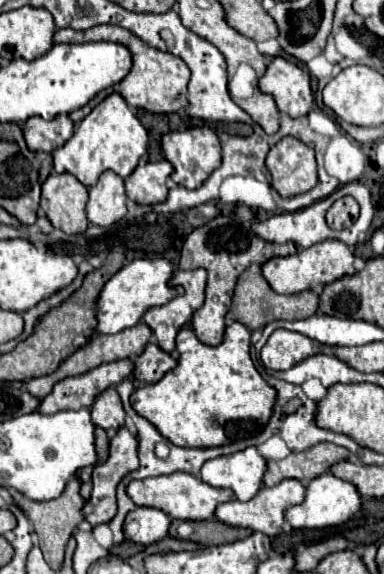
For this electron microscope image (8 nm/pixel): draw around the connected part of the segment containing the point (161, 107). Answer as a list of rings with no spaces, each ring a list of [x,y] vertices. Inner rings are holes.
[[[96,25],[96,27],[86,29],[86,31],[76,31],[76,29],[68,29],[66,27],[66,29],[58,29],[54,33],[54,43],[86,43],[86,41],[114,41],[114,43],[122,43],[122,45],[126,45],[130,49],[134,65],[132,65],[132,71],[128,73],[128,77],[124,81],[116,83],[110,89],[104,89],[88,105],[84,105],[82,109],[70,113],[70,119],[74,123],[80,123],[104,97],[108,97],[114,91],[120,93],[126,99],[128,105],[142,107],[142,109],[152,111],[152,113],[178,113],[178,111],[188,107],[190,69],[186,67],[186,63],[180,57],[176,57],[176,55],[172,55],[168,51],[160,51],[160,49],[154,49],[154,47],[146,45],[134,33],[130,33],[128,29],[124,29],[120,25]]]

